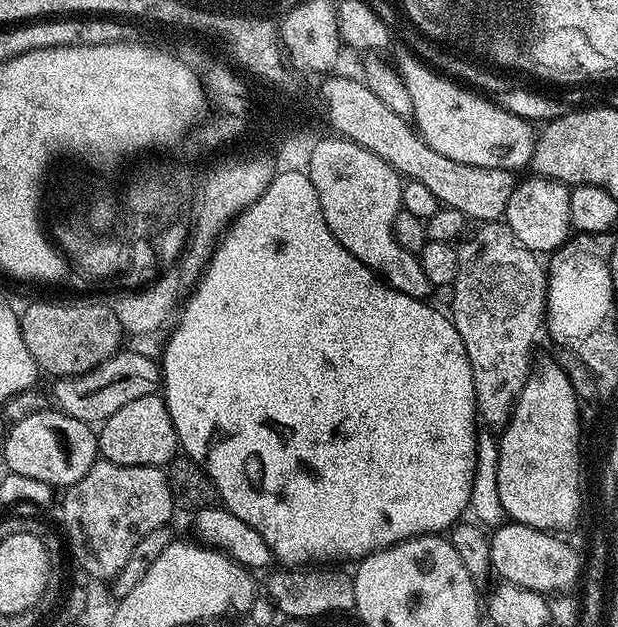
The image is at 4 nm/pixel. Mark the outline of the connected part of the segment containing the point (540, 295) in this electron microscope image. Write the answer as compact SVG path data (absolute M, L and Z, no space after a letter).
M494 220L481 224L477 229L474 238L467 238L457 246L457 275L450 291L450 316L454 328L464 341L468 363L472 367L479 418L484 425L486 423L500 429L509 422L514 404L530 372L530 351L545 320L548 273L543 262L541 265L539 261L541 258L519 242L516 233L505 221Z

